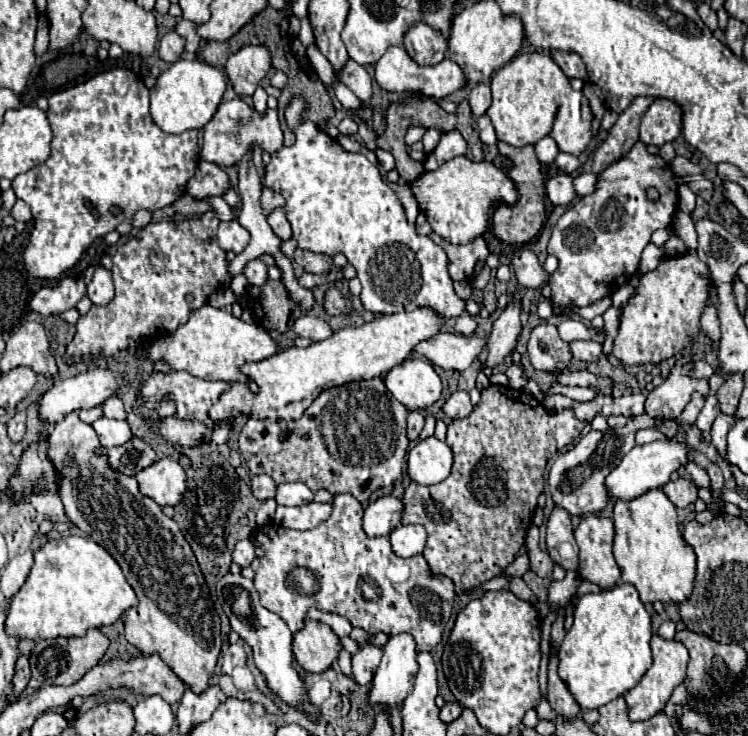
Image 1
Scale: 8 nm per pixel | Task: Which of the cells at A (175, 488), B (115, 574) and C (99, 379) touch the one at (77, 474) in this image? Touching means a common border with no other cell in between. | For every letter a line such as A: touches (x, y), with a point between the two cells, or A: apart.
A: touches (146, 495)
B: touches (119, 567)
C: touches (63, 418)

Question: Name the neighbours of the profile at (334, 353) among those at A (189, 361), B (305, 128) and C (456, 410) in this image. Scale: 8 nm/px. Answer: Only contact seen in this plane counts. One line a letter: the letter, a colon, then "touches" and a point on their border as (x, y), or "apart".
A: touches (248, 375)
B: touches (411, 310)
C: apart

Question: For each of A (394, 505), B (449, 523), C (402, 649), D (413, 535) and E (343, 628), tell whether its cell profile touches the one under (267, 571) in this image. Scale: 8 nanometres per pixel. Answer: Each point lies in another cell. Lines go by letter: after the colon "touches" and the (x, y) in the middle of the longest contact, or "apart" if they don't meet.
A: touches (365, 532)
B: touches (439, 574)
C: touches (411, 635)
D: touches (398, 556)
E: touches (329, 612)

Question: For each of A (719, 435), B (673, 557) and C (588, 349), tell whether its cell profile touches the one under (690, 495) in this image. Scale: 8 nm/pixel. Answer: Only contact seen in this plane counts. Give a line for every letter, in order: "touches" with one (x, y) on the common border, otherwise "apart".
A: apart
B: touches (668, 498)
C: apart

